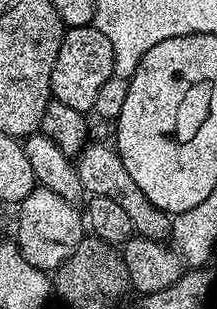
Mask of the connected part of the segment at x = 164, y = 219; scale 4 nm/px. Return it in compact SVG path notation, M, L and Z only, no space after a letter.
M87 143L83 150L77 154L76 163L83 193L100 198L112 198L112 202L117 204L128 213L128 218L132 218L132 226L139 236L146 236L150 240L165 241L171 235L172 216L171 213L160 210L144 198L144 192L136 182L128 175L128 170L124 170L124 162L120 158L117 147L106 144Z

